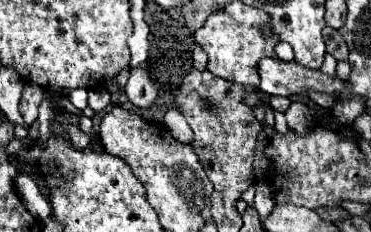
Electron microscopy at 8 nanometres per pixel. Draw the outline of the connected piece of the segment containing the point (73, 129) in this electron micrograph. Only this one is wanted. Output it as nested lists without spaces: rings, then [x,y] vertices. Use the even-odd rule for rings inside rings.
[[[67,126],[67,132],[71,136],[71,144],[75,150],[83,150],[91,142],[91,134],[83,134],[77,126]]]

